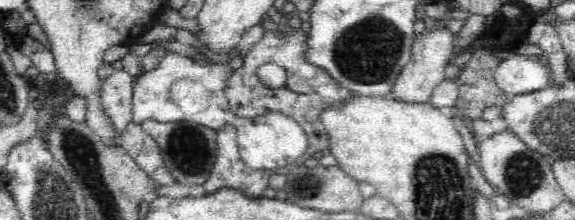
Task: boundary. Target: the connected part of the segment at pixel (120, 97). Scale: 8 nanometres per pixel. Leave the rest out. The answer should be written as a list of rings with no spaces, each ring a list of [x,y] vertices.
[[[116,70],[111,76],[102,79],[101,102],[119,133],[123,133],[132,120],[135,79],[136,77],[130,76],[128,71],[124,70]]]

